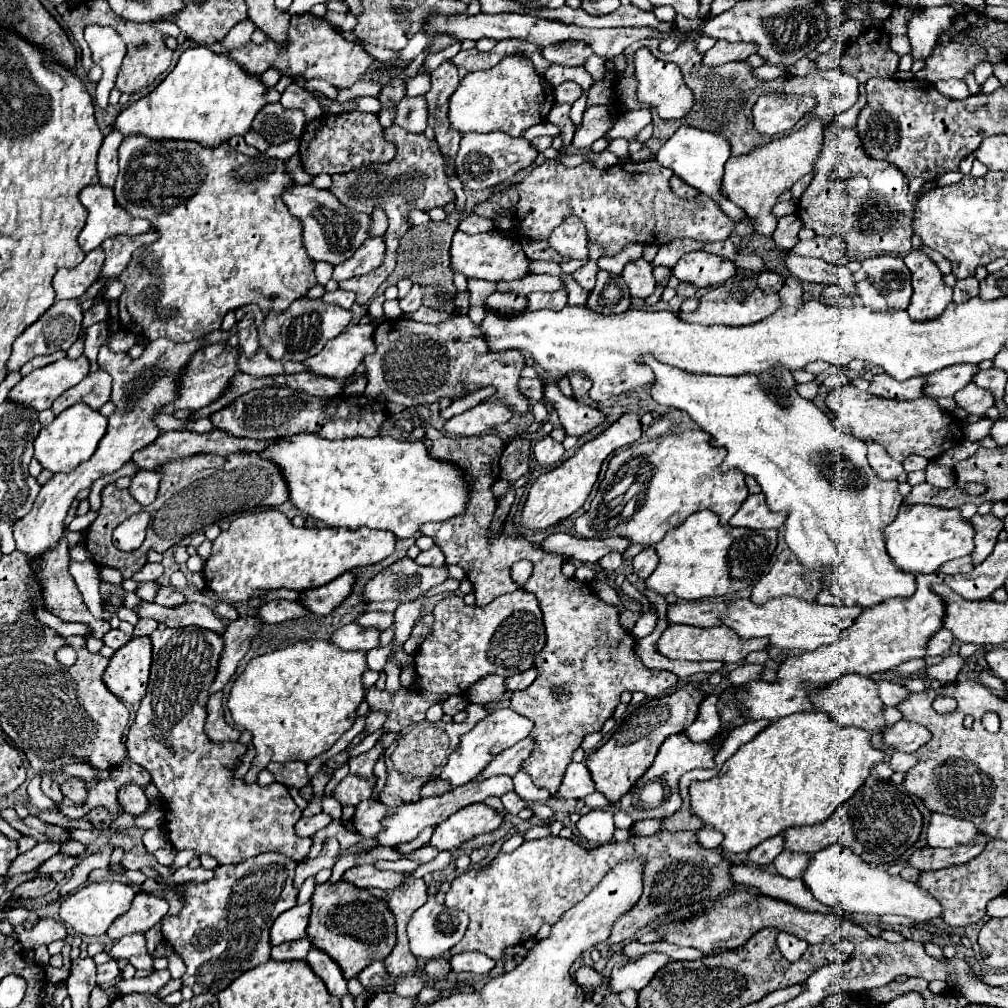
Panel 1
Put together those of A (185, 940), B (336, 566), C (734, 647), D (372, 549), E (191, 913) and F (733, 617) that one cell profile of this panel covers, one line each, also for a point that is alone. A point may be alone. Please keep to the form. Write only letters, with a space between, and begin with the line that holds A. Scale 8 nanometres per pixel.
A E
B D
C
F

